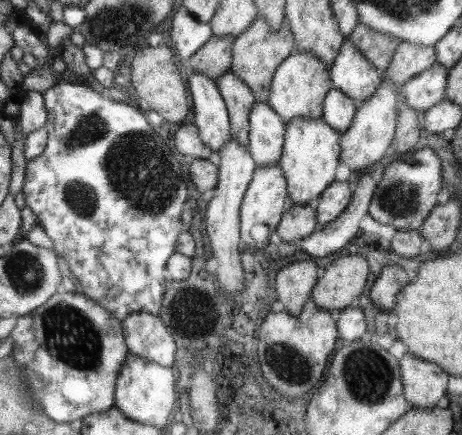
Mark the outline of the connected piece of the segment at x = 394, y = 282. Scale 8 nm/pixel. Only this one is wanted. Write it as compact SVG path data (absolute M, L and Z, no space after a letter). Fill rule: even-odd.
M389 264L379 274L371 287L370 301L379 311L389 313L395 305L397 293L411 281L405 274L405 266Z

